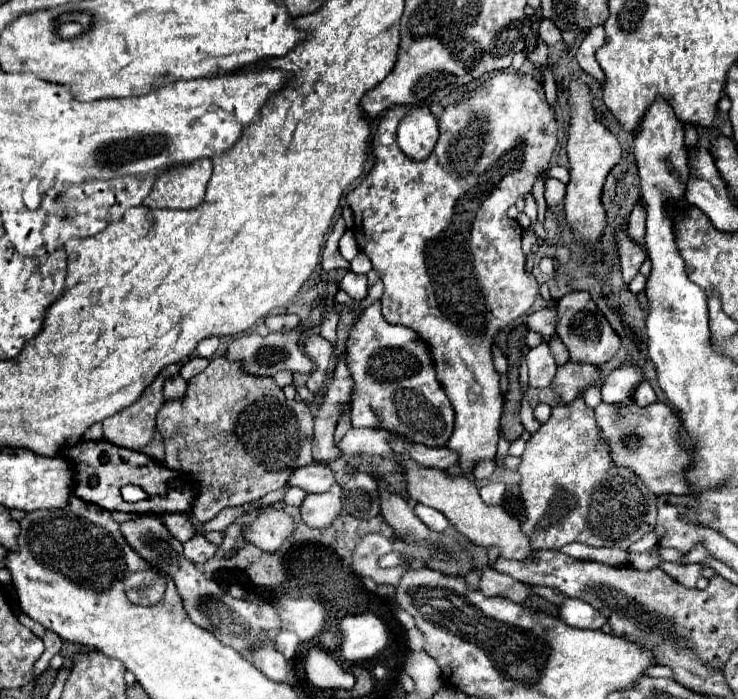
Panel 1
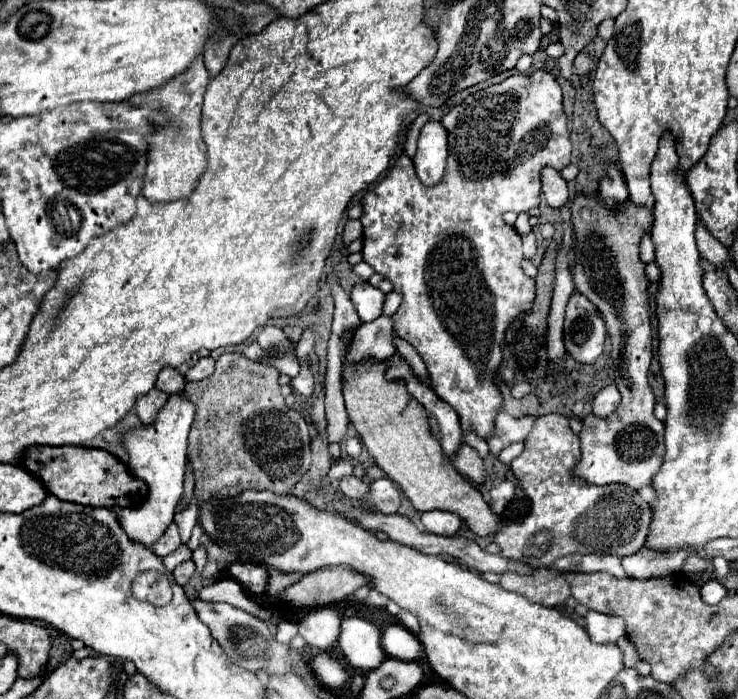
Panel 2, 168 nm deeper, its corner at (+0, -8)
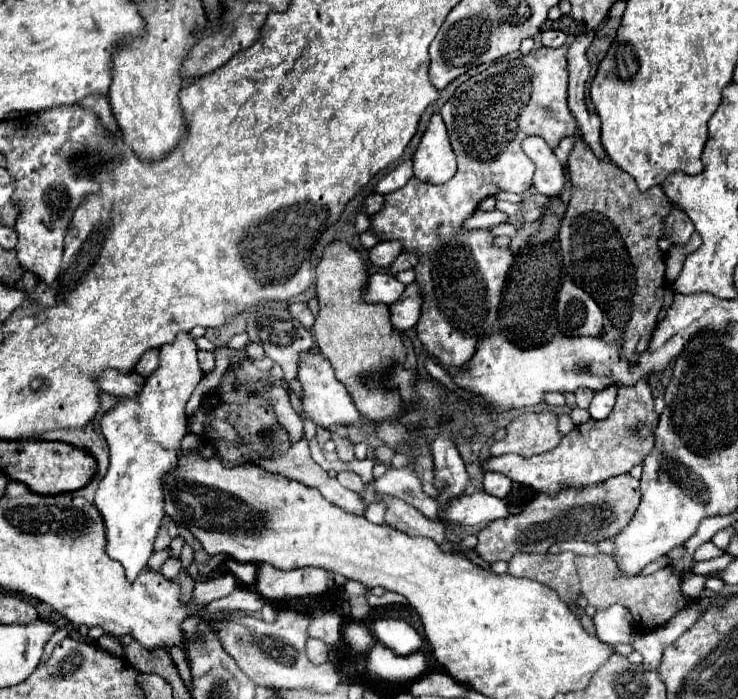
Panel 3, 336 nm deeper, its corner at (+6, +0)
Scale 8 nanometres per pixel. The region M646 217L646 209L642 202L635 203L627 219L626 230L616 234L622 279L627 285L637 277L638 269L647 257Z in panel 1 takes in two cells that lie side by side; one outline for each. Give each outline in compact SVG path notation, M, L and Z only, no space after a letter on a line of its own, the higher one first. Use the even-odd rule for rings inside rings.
M642 202L635 203L634 208L630 217L627 219L626 231L629 234L629 238L633 239L633 242L636 243L638 247L642 247L643 250L646 249L646 209L643 206Z
M618 231L617 248L620 253L620 267L623 281L629 285L637 277L640 265L643 264L647 257L647 251L638 247L633 239L629 238L627 231Z

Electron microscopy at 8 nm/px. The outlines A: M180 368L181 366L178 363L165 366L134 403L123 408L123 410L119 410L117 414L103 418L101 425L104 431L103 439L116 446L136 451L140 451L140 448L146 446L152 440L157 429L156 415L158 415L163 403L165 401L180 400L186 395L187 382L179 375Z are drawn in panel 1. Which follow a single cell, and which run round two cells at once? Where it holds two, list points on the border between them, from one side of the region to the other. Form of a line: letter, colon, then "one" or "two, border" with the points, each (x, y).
A: two, border (178, 375), (168, 379), (163, 384), (162, 396), (165, 400)

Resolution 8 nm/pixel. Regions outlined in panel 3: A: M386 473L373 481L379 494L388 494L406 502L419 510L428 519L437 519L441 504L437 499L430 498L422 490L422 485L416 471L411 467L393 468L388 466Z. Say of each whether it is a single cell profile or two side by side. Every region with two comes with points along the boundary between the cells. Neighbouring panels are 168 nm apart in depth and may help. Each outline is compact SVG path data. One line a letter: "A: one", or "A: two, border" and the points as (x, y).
A: one

